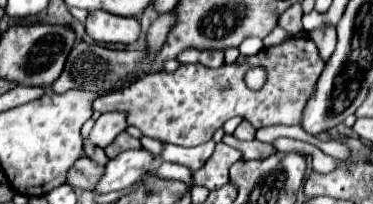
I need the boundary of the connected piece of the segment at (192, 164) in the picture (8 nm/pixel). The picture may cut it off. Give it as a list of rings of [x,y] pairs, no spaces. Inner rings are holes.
[[[207,141],[199,147],[177,147],[177,145],[163,145],[163,161],[175,161],[175,163],[181,163],[189,169],[201,169],[205,165],[205,161],[211,157],[215,149],[215,143],[213,141]]]

